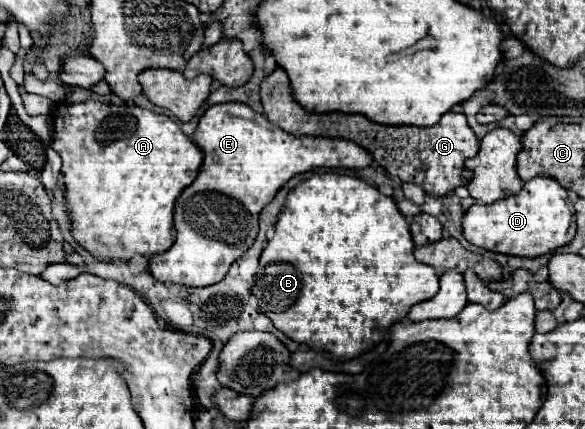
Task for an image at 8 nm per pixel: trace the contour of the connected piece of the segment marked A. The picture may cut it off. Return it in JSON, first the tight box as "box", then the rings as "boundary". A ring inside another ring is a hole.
{"box":[49,99,203,261],"boundary":[[[87,99],[83,103],[69,103],[61,101],[55,105],[55,109],[49,113],[53,119],[53,143],[51,147],[61,155],[63,159],[63,177],[65,177],[65,209],[69,213],[69,223],[71,223],[71,233],[75,241],[87,249],[93,257],[99,261],[129,261],[133,255],[157,255],[169,249],[173,245],[173,207],[181,191],[193,183],[193,179],[199,173],[203,153],[193,141],[179,129],[179,125],[167,117],[167,115],[157,115],[149,109],[141,109],[137,105],[109,105],[101,103],[95,99]]]}

